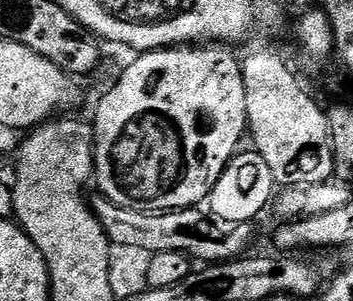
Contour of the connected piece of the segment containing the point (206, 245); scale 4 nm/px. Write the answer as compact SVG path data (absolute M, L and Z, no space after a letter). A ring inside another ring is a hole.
M101 192L90 195L91 210L97 216L97 220L105 228L107 238L117 245L132 245L151 250L152 254L159 254L162 250L182 252L188 256L195 254L208 254L212 263L224 260L234 260L244 253L243 250L251 242L252 223L240 222L232 225L231 230L224 238L206 238L211 226L203 222L202 209L188 208L186 210L164 210L152 212L147 208L122 206L113 204Z

